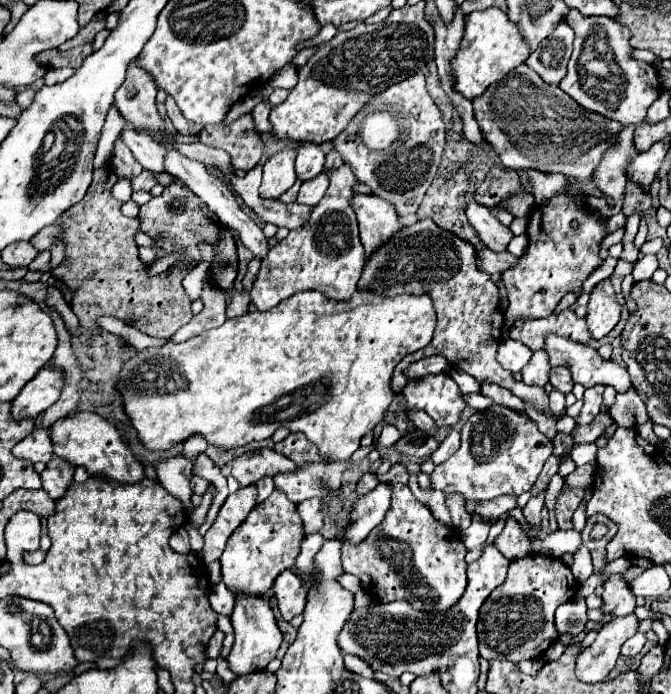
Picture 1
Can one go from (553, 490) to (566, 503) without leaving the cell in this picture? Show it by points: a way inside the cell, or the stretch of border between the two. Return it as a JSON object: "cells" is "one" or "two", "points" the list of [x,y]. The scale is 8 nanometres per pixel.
{"cells":"two","points":[[558,529],[555,506],[558,495],[560,495],[560,493],[562,493],[562,491],[566,487]]}

